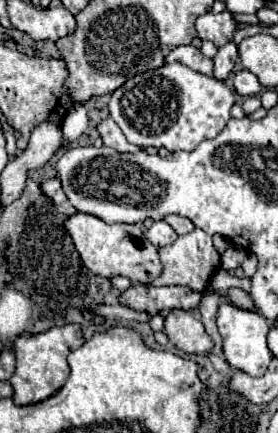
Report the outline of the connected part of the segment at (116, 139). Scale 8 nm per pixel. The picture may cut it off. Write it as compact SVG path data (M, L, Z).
M111 117L105 119L105 121L99 125L99 133L101 133L103 143L105 143L107 147L113 147L113 149L123 151L123 153L139 153L139 151L141 151L141 147L129 143L129 141L123 137L121 129L115 125L115 121L111 121Z

